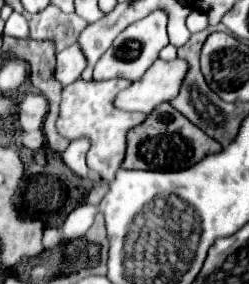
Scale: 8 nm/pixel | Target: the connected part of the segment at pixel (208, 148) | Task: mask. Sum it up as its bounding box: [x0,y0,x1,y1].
[123,104,221,170]

